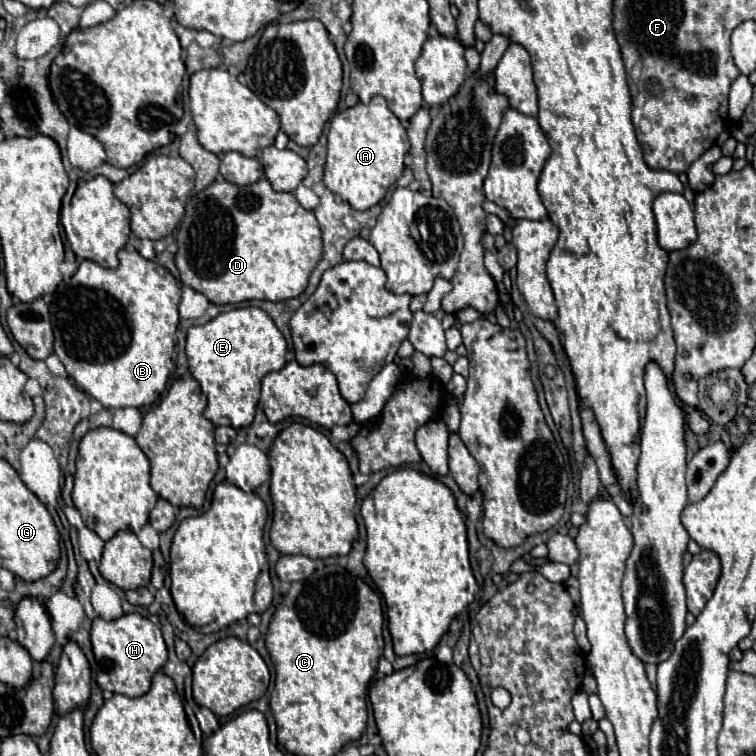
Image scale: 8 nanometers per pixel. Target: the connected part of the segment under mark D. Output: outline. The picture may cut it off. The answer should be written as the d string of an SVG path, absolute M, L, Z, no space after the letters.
M266 178L250 186L212 182L186 204L186 216L178 230L176 266L184 286L202 292L212 304L238 304L248 300L290 300L304 292L310 272L322 258L322 234L314 212L304 210L292 192L272 190Z

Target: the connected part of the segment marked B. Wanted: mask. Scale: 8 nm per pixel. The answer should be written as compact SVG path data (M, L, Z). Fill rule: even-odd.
M122 248L120 250L120 264L118 268L114 270L108 270L108 268L102 268L100 264L92 262L92 260L82 260L76 274L70 278L70 284L62 290L62 296L56 296L54 304L50 306L50 316L52 316L52 326L54 326L54 352L56 356L60 358L60 362L66 366L66 372L68 376L86 392L90 394L92 398L96 398L104 408L108 410L116 410L116 408L126 408L126 406L134 406L134 408L142 408L142 406L152 406L160 394L164 392L166 388L166 382L168 382L168 376L174 372L174 360L172 360L172 354L174 354L174 334L176 334L176 328L178 328L178 302L180 302L180 286L176 282L176 278L160 264L152 262L152 260L146 260L142 258L136 250L126 250Z

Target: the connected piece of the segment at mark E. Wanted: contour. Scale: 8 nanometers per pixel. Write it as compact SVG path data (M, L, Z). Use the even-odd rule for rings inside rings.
M256 306L222 312L204 326L190 326L186 332L186 358L190 374L200 382L208 398L204 416L214 426L250 426L260 398L260 382L268 372L280 370L286 364L286 352L288 346L282 332Z

